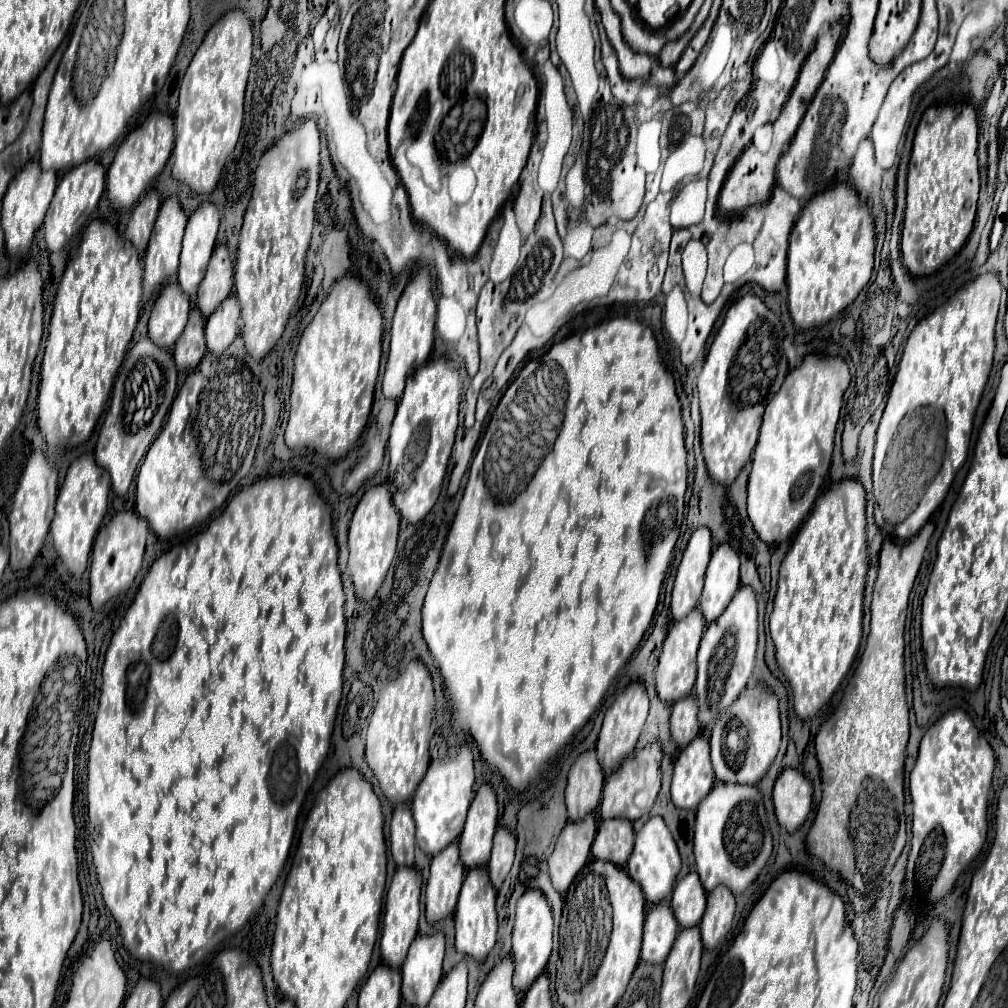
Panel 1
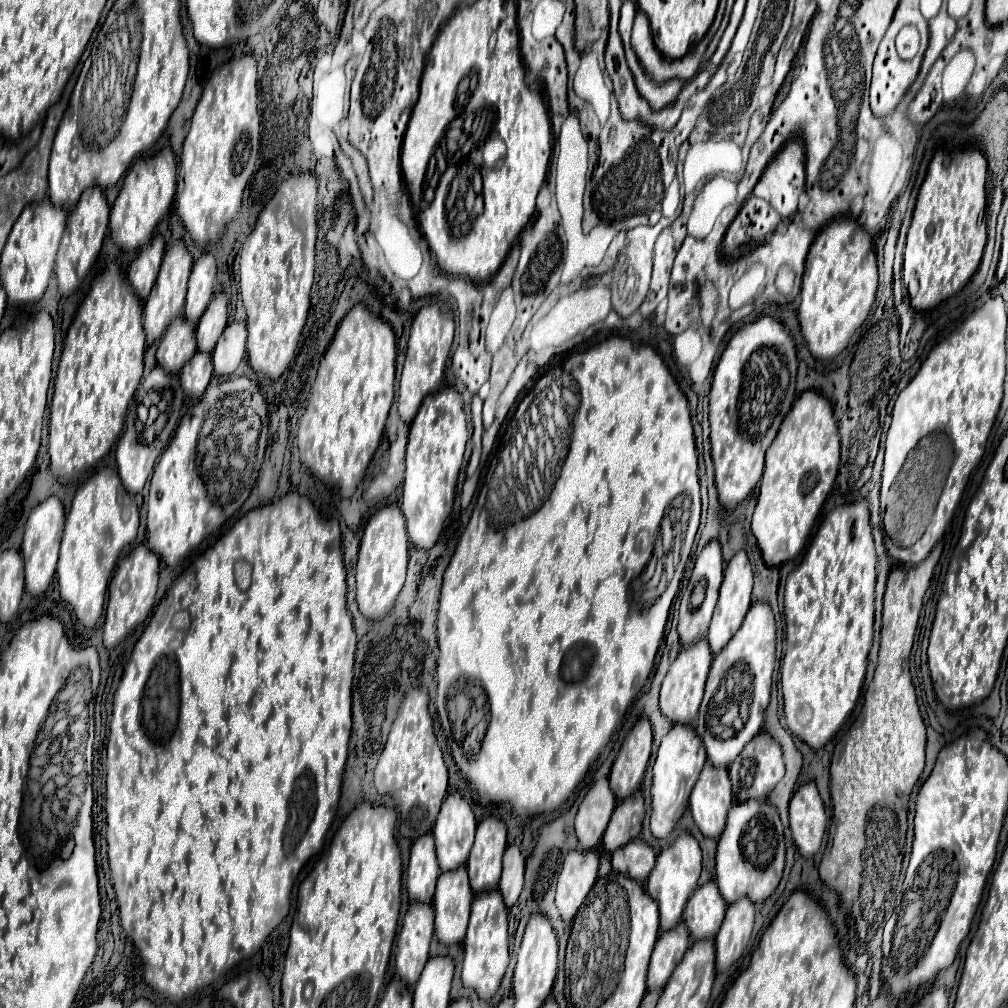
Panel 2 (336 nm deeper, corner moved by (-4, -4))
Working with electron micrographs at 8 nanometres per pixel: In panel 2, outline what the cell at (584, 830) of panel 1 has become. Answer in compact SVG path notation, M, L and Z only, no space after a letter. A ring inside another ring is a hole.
M571 850L557 878L555 904L565 922L571 922L593 888L599 870L599 854L595 850Z

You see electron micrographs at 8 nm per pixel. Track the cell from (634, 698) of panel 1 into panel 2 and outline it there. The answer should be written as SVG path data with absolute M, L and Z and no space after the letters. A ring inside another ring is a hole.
M641 716L627 732L609 774L609 782L617 800L625 800L625 796L639 788L651 756L651 742L651 724L645 716Z

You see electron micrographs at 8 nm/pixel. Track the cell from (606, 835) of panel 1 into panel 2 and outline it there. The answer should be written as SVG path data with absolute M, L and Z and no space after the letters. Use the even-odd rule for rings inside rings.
M639 838L627 842L625 846L621 846L619 850L615 850L611 854L613 870L617 870L629 878L635 878L639 882L647 880L649 872L653 870L653 864L655 864L653 848Z

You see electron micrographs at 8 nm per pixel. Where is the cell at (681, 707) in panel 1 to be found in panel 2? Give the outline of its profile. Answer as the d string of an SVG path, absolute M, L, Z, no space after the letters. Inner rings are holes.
M675 724L669 734L661 740L657 760L653 764L653 786L651 786L651 798L653 798L653 814L651 814L651 832L655 838L665 838L671 834L675 822L681 818L693 784L697 782L697 776L705 764L705 746L701 744L701 738L695 734L691 726Z

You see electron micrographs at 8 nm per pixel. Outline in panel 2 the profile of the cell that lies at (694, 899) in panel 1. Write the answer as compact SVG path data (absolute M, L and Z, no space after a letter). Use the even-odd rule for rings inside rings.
M713 880L699 886L683 910L683 920L691 936L695 940L715 938L717 928L721 926L721 920L725 916L725 908L727 904Z

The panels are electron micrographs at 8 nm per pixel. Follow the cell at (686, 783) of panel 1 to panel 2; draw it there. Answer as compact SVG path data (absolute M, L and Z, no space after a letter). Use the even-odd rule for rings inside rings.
M707 760L689 798L689 810L703 836L717 838L723 832L731 802L733 794L727 768L715 768Z

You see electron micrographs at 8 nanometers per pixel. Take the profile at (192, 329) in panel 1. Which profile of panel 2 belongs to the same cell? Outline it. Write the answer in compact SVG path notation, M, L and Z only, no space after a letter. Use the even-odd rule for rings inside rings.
M195 352L189 364L181 370L181 386L185 388L187 396L201 396L213 376L213 362L211 354Z

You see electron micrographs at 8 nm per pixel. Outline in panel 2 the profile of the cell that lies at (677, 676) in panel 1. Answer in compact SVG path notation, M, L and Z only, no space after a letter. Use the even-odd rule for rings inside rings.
M703 638L691 646L681 648L679 656L675 658L675 662L669 666L669 672L661 684L661 712L675 724L691 724L693 718L697 716L701 698L703 698L703 688L705 688L705 680L707 680L707 672L711 666L711 650L709 650L709 642Z

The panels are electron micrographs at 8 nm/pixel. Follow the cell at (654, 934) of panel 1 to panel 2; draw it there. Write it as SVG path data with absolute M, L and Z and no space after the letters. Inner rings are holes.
M679 922L669 932L659 934L649 962L649 976L647 976L649 990L655 988L661 990L667 984L675 966L681 962L687 946L689 946L689 930L683 922Z

